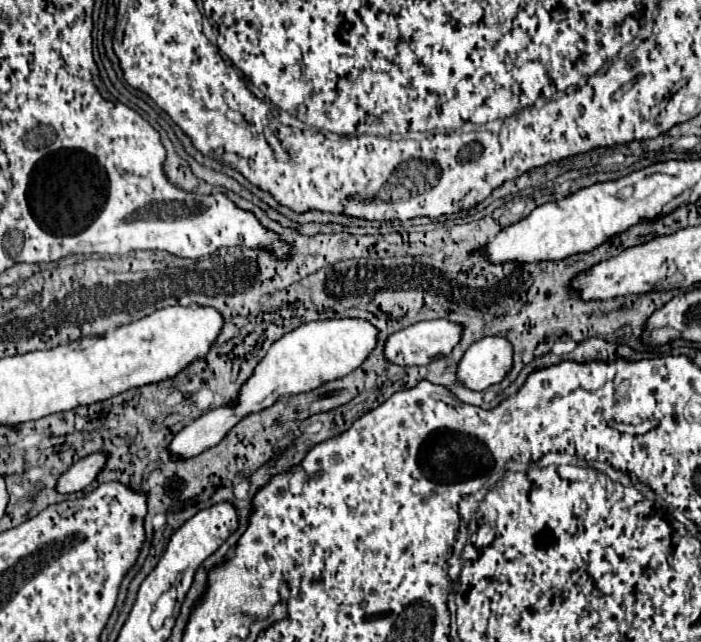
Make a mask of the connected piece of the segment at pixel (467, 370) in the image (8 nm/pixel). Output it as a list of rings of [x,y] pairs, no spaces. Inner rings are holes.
[[[502,335],[482,337],[480,341],[472,343],[460,360],[457,369],[459,383],[462,383],[468,389],[472,389],[472,391],[484,391],[490,385],[498,385],[510,373],[510,369],[514,367],[512,353],[514,353],[514,347],[506,337],[502,337]]]

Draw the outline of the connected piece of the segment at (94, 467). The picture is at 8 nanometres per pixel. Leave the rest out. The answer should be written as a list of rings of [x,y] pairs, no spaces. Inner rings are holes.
[[[92,453],[92,457],[84,457],[74,463],[56,483],[58,493],[76,493],[94,481],[94,477],[104,467],[104,453]]]

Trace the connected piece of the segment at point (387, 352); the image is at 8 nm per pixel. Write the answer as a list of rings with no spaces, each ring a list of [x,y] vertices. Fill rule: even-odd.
[[[434,319],[434,321],[420,321],[416,325],[410,325],[408,329],[402,329],[388,337],[384,347],[384,357],[394,365],[428,365],[440,357],[446,357],[452,353],[452,349],[462,339],[462,325],[448,321],[448,319]]]

